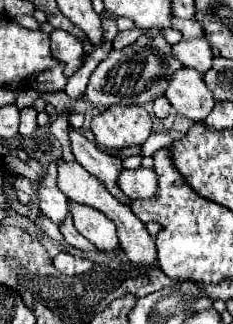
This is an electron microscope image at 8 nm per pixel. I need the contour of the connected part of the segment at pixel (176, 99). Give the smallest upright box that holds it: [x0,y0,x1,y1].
[165,67,215,121]

